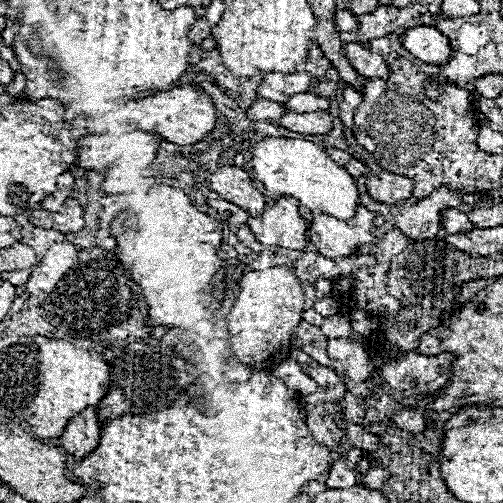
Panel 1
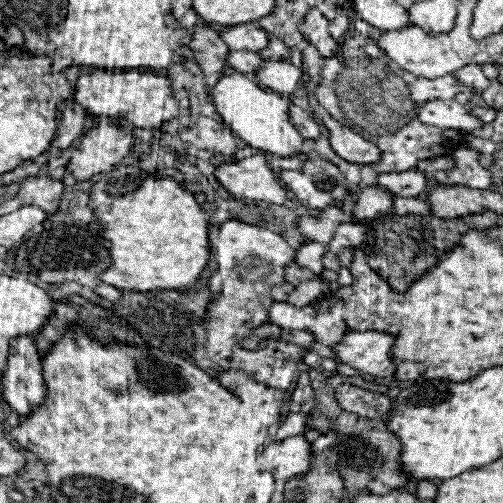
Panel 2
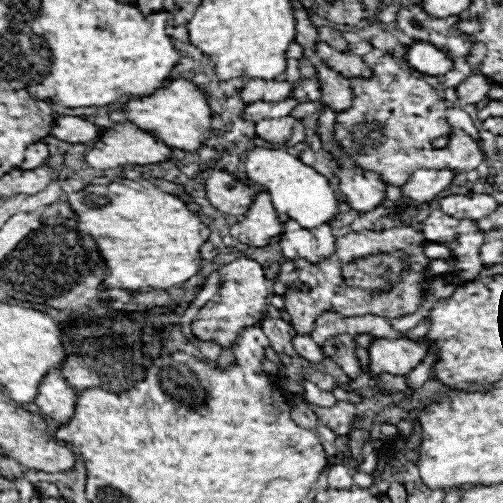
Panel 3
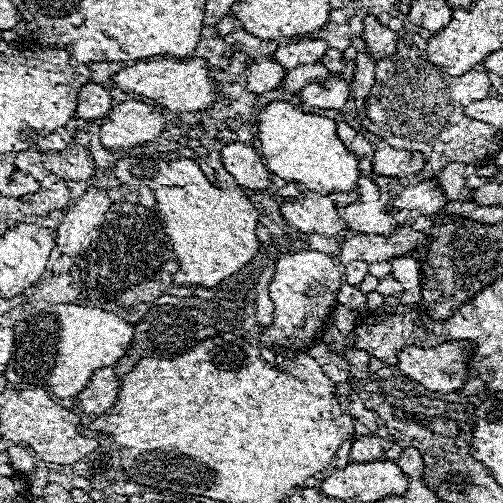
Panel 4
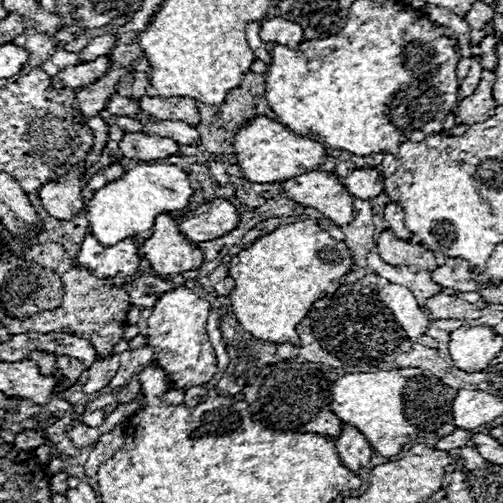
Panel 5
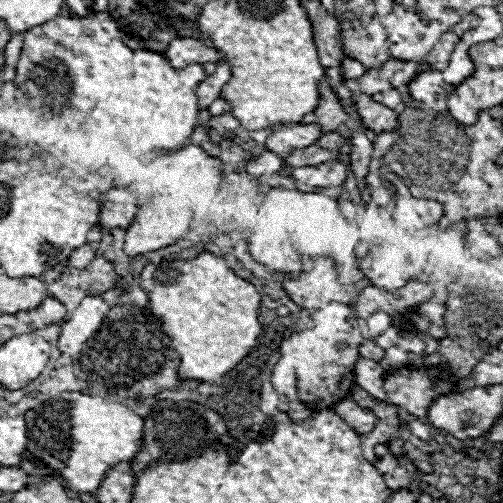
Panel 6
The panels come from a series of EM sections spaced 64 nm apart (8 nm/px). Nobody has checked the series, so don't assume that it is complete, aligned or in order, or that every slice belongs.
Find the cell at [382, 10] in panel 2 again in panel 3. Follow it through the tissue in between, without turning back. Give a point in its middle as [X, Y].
[425, 59]

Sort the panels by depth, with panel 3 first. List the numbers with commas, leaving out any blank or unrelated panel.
3, 5, 1, 6, 4, 2

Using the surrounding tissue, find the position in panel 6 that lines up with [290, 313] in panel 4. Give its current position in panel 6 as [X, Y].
[313, 373]

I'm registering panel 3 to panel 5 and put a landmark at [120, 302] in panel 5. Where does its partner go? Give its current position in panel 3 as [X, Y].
[290, 276]

